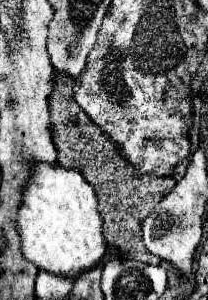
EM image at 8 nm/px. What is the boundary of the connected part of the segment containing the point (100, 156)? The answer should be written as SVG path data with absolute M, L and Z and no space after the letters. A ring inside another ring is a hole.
M56 73L54 93L50 97L50 121L54 143L58 149L58 163L66 169L80 169L86 181L96 189L98 209L104 217L104 237L110 245L116 245L126 259L138 259L144 263L158 265L160 259L144 249L142 243L142 221L154 209L154 205L176 185L172 177L138 175L136 169L120 157L116 143L92 123L92 119L80 109L74 99L74 79L64 73Z

